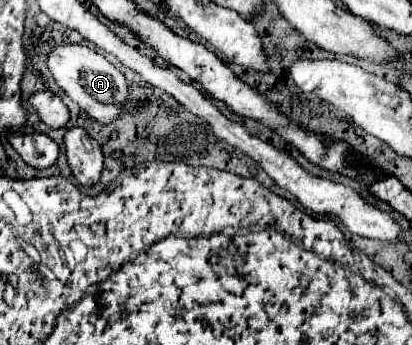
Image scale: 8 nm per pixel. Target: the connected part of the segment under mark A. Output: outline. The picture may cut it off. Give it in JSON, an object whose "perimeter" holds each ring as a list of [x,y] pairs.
{"perimeter":[[[66,43],[48,55],[48,69],[66,95],[100,125],[110,125],[122,115],[122,101],[128,95],[128,83],[126,77],[104,55],[84,45]]]}

